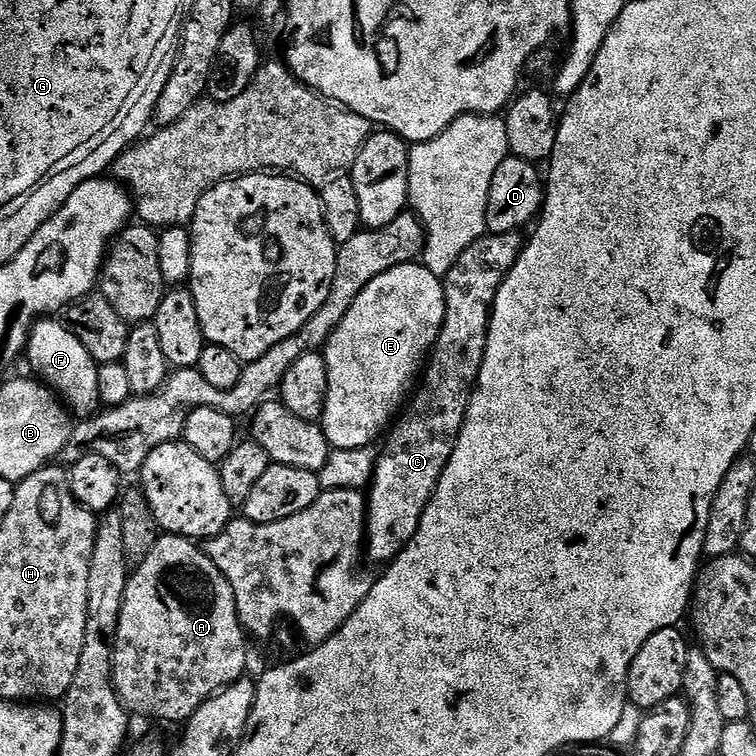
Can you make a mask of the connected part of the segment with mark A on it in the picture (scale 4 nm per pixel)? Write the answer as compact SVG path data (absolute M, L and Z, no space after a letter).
M161 535L160 539L154 542L154 550L146 554L141 564L135 565L134 571L128 577L128 585L122 598L122 608L118 618L118 630L112 645L112 686L116 689L120 703L128 709L129 713L136 715L137 712L148 720L169 720L172 724L178 723L177 725L187 722L194 714L194 710L198 710L198 706L202 706L202 702L209 700L215 692L221 692L226 686L241 679L248 668L248 644L244 641L246 633L240 622L240 615L236 612L234 590L222 574L222 570L214 566L214 562L203 552L203 549L197 545L195 548L192 544L195 543L187 536Z

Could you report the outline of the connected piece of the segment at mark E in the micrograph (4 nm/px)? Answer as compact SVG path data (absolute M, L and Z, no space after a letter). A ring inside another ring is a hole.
M423 263L399 264L396 268L374 278L362 289L342 323L329 337L322 352L328 367L328 389L322 427L324 437L333 449L352 451L355 448L366 448L373 443L371 440L379 438L380 431L382 436L401 411L413 387L412 379L416 375L416 379L421 375L443 325L444 285L441 277L424 267Z

